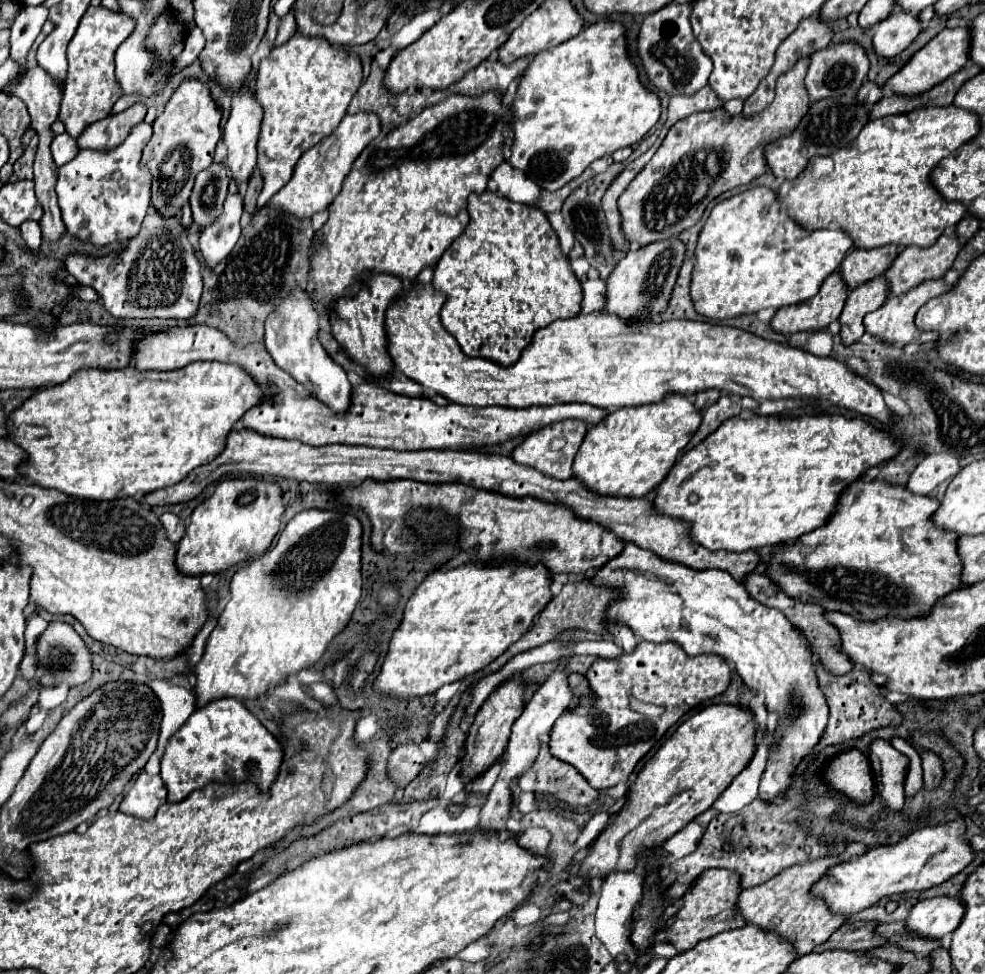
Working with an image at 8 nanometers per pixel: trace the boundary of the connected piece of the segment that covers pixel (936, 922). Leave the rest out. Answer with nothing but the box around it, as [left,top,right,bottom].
[905,897,965,939]

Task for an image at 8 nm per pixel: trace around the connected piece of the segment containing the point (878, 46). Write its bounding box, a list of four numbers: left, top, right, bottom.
[873,9,919,57]

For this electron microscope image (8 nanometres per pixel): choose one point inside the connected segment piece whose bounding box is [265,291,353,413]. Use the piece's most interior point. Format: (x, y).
(291, 332)

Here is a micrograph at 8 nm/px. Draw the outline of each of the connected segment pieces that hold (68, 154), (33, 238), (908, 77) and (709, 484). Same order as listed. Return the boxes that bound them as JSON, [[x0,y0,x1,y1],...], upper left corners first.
[[51,133,77,165],[19,221,42,251],[883,27,969,95],[653,413,899,551]]

